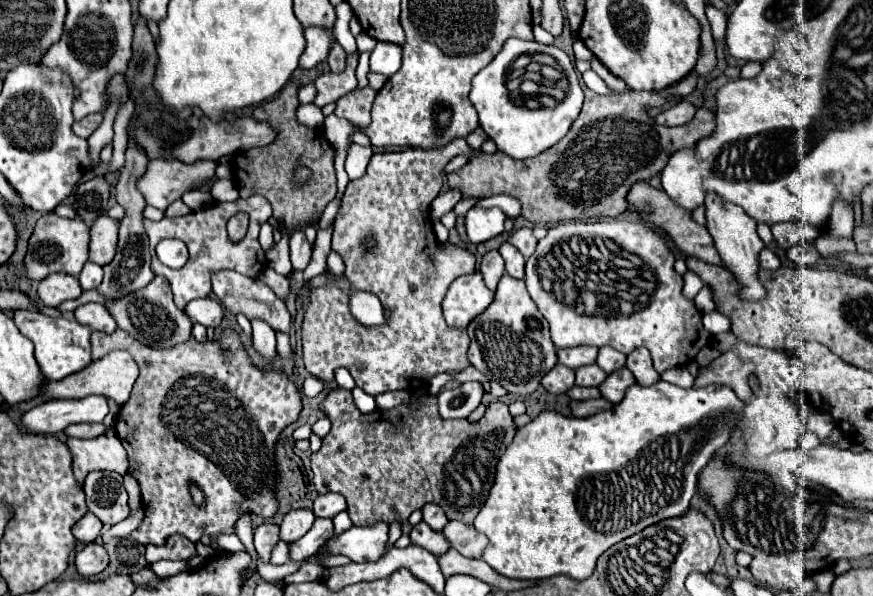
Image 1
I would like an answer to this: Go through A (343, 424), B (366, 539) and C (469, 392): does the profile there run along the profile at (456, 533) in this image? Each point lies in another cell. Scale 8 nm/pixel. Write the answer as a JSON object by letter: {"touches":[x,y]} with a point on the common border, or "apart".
{"A":{"touches":[461,520]},"B":"apart","C":"apart"}

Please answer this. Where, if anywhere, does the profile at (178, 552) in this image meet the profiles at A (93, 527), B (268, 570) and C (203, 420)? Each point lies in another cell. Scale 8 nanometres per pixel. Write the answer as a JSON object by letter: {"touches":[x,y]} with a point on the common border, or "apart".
{"A":"apart","B":"apart","C":{"touches":[169,537]}}

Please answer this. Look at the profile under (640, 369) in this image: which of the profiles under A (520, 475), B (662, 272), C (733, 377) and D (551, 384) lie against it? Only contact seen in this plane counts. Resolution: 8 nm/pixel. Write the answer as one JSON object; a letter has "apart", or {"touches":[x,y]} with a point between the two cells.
{"A":{"touches":[649,385]},"B":{"touches":[649,354]},"C":"apart","D":"apart"}

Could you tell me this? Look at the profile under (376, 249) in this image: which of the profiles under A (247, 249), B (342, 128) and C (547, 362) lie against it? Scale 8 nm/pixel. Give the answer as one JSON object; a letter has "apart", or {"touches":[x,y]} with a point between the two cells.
{"A":"apart","B":{"touches":[345,189]},"C":{"touches":[468,346]}}

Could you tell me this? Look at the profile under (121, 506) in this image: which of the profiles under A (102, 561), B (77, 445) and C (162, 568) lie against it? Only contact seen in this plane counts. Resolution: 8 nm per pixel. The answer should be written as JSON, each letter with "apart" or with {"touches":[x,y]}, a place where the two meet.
{"A":"apart","B":{"touches":[102,470]},"C":"apart"}

